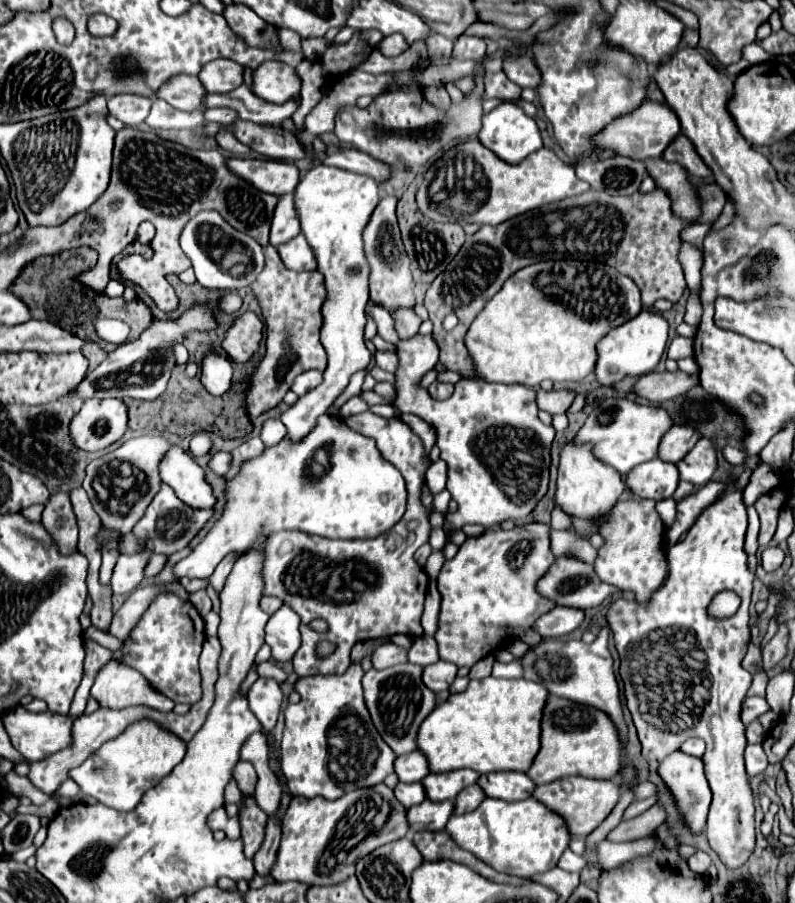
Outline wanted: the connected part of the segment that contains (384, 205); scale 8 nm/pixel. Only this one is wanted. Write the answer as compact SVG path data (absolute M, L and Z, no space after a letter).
M383 197L377 205L377 209L371 215L369 227L365 229L365 255L369 259L371 275L369 275L369 291L371 291L371 301L379 307L385 307L387 311L395 307L413 307L415 297L413 297L413 287L411 287L411 271L409 271L409 261L401 243L401 233L397 225L397 215L395 215L395 197Z

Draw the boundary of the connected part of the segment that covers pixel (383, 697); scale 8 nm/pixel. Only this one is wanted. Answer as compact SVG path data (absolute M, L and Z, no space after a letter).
M401 663L383 671L371 669L363 677L365 703L369 707L371 719L395 755L405 755L417 749L415 737L417 737L419 725L437 705L437 695L421 681L421 673L423 673L421 665Z

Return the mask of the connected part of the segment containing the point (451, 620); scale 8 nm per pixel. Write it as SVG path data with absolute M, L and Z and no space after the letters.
M529 523L509 531L487 529L483 535L467 539L459 547L459 553L443 565L437 579L441 593L441 613L435 631L439 657L453 661L457 667L473 667L485 655L491 655L501 645L511 641L509 627L533 627L535 621L545 615L545 611L551 611L557 605L553 599L547 599L537 591L537 581L549 571L553 563L555 555L549 547L549 525L545 523Z

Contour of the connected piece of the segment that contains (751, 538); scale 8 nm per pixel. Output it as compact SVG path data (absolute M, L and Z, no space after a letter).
M747 507L747 515L749 515L749 527L747 527L747 535L745 535L745 553L755 555L757 553L759 517L757 517L757 511L753 507Z

